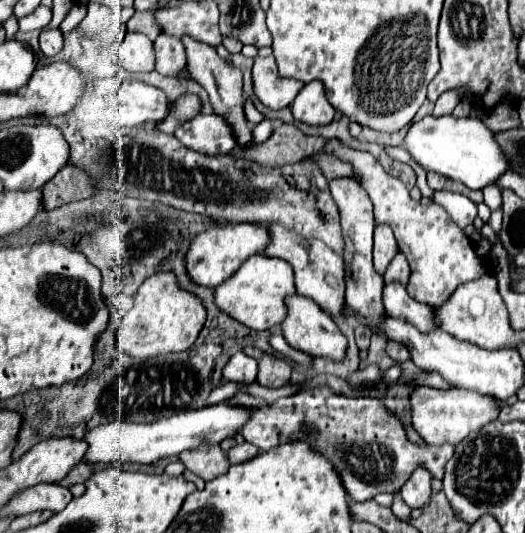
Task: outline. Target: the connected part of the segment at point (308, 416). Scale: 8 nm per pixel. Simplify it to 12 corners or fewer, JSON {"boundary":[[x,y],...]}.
{"boundary":[[329,387],[253,407],[241,429],[267,451],[303,439],[353,501],[443,479],[453,447],[419,447],[381,397]]}

